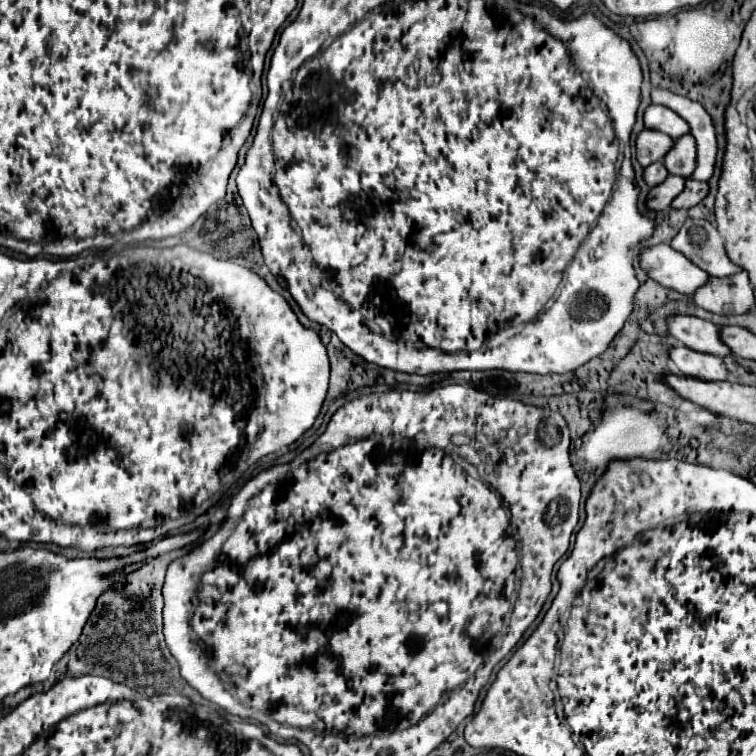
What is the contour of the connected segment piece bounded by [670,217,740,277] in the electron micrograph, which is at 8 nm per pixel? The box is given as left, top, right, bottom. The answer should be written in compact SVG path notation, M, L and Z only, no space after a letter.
M688 217L686 223L680 227L678 235L670 241L670 245L676 251L688 255L688 259L702 267L708 275L728 277L740 271L740 267L728 259L724 239L706 219Z

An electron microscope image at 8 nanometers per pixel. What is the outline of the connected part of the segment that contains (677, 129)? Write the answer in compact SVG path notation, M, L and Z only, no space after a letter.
M648 105L644 111L644 127L666 133L672 139L678 139L688 133L688 123L664 105Z

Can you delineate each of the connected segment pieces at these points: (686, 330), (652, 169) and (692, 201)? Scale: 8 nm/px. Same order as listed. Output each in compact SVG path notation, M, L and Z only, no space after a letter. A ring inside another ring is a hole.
M670 315L666 317L668 333L680 341L682 345L702 351L702 353L712 353L712 355L728 355L730 349L724 347L718 329L714 323L700 319L696 315Z
M658 161L658 163L654 163L654 165L648 165L648 167L644 169L644 181L648 183L648 187L656 187L656 185L662 183L666 177L668 177L668 171L666 171L666 167L664 167L662 161Z
M686 179L684 191L674 199L672 207L674 209L690 209L690 207L698 205L706 195L708 195L708 183Z

